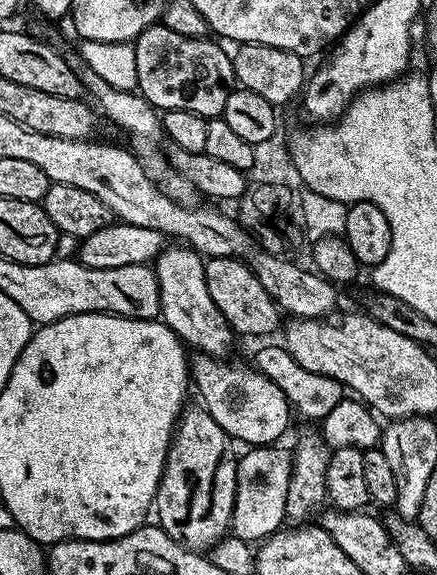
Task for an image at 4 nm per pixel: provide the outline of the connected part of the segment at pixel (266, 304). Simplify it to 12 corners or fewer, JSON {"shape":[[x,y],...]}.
{"shape":[[211,256],[208,294],[239,337],[273,337],[280,309],[245,259]]}

